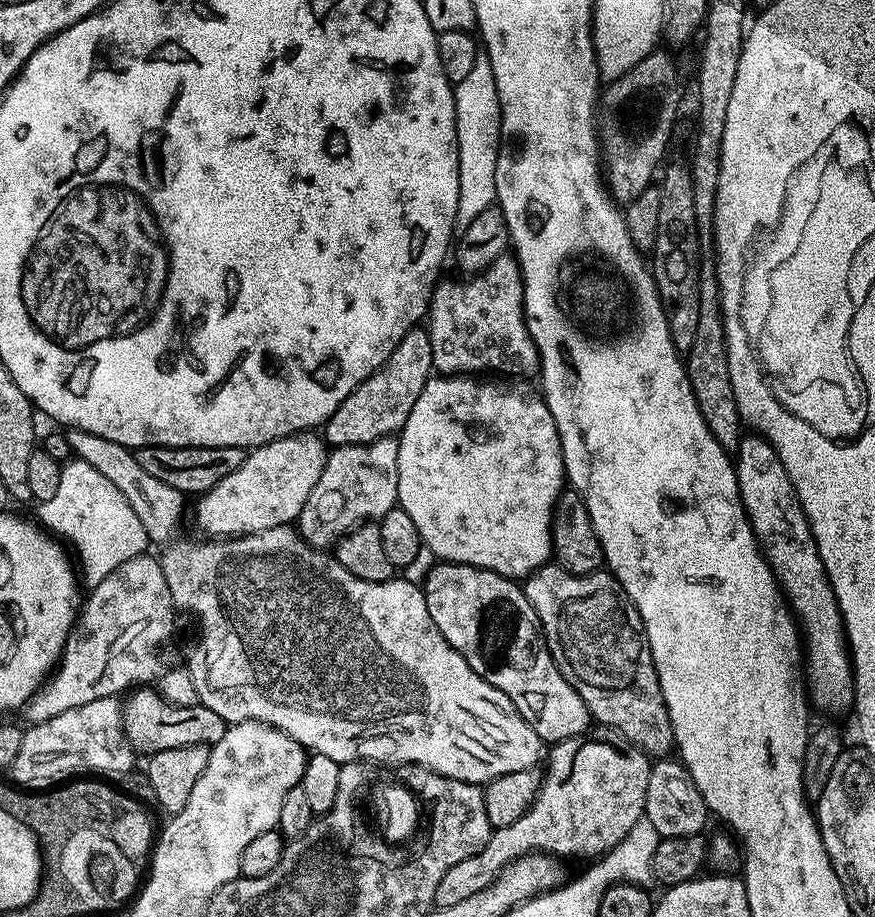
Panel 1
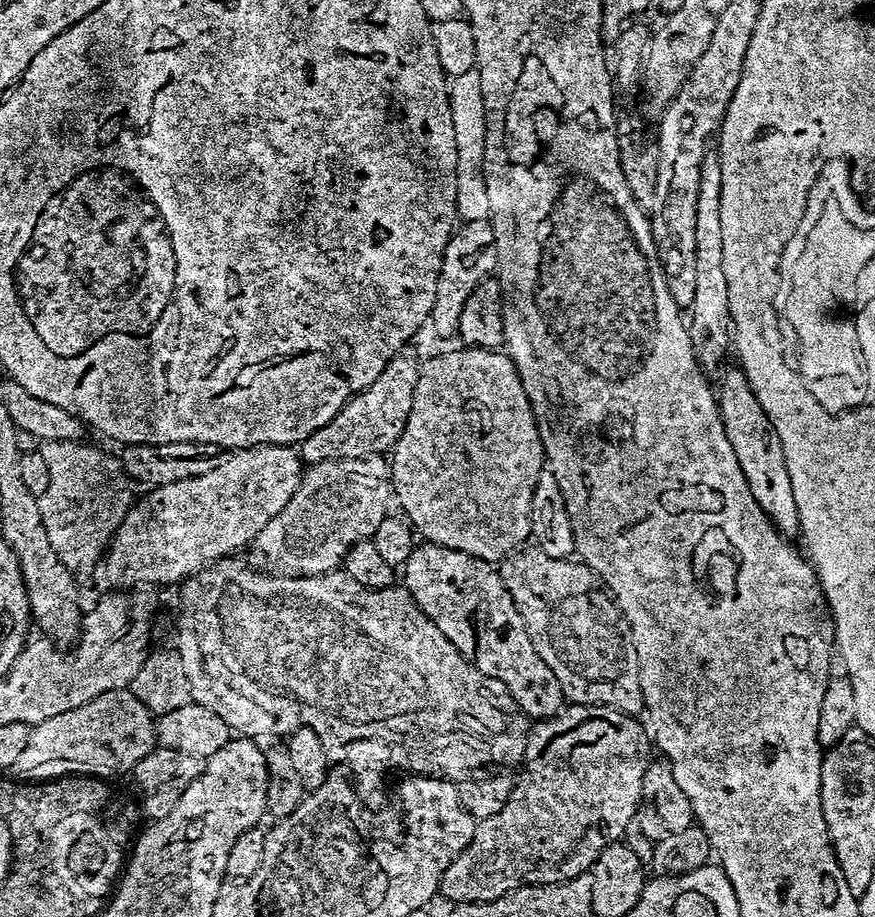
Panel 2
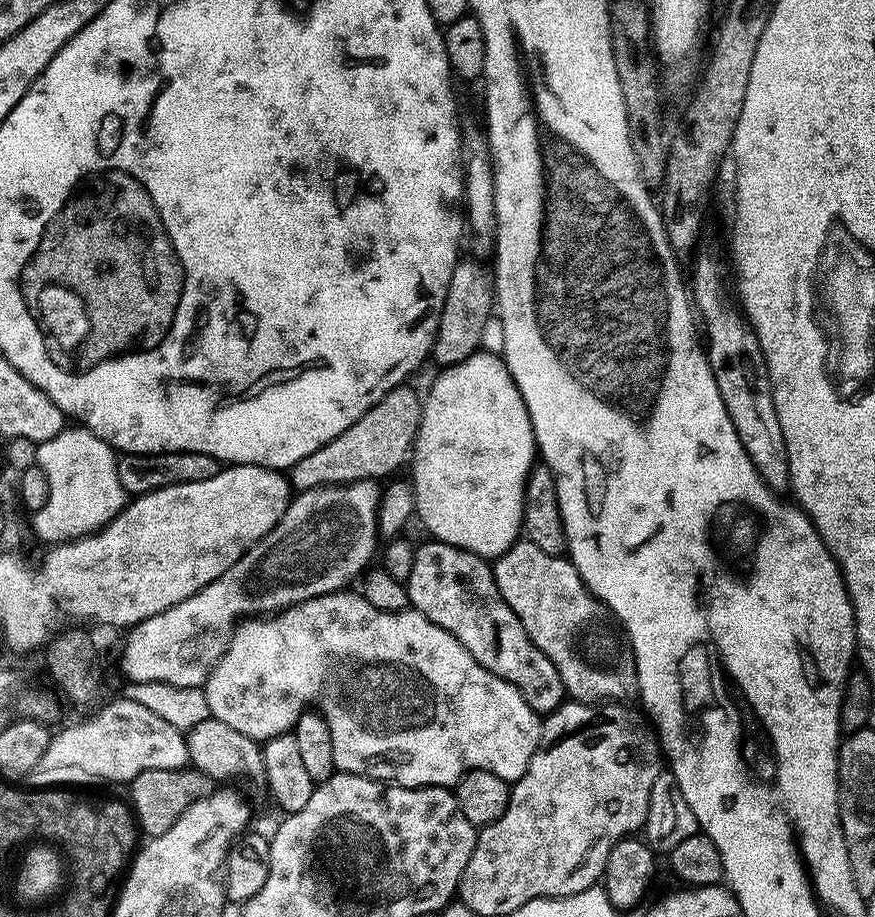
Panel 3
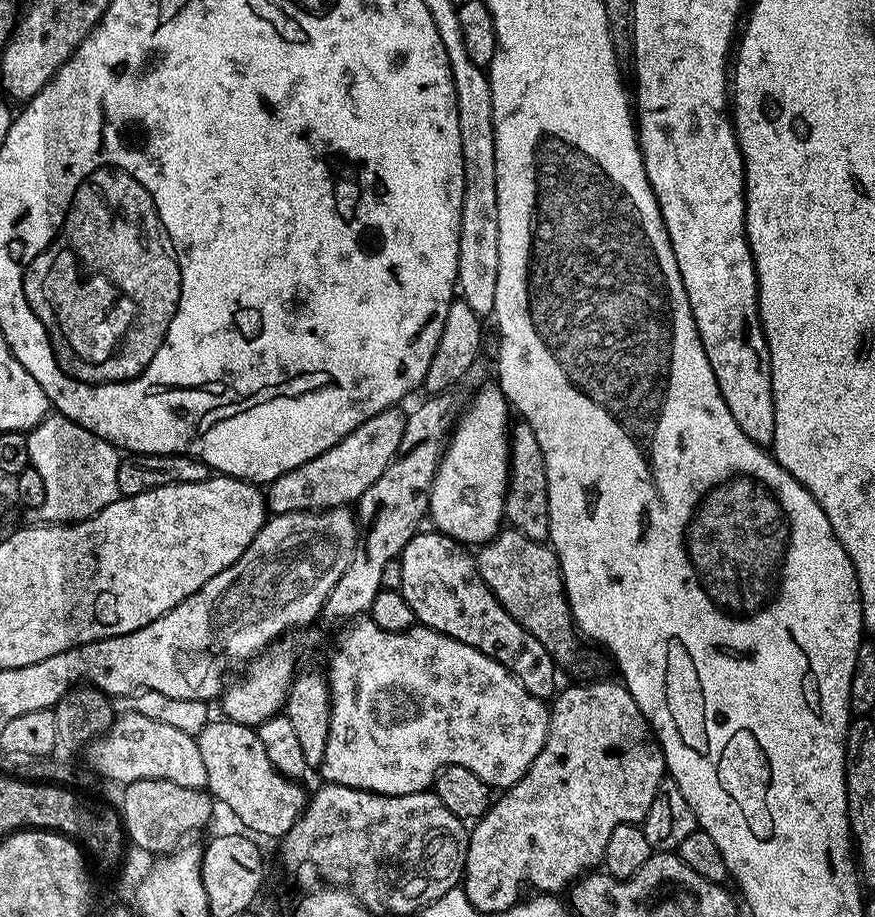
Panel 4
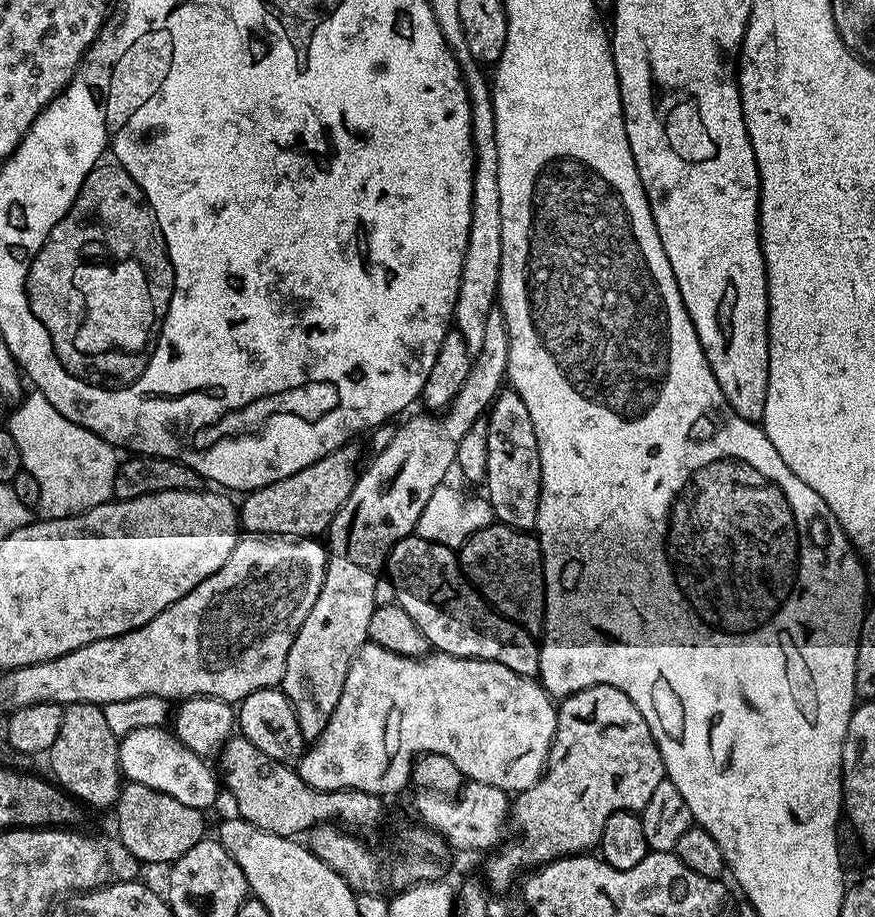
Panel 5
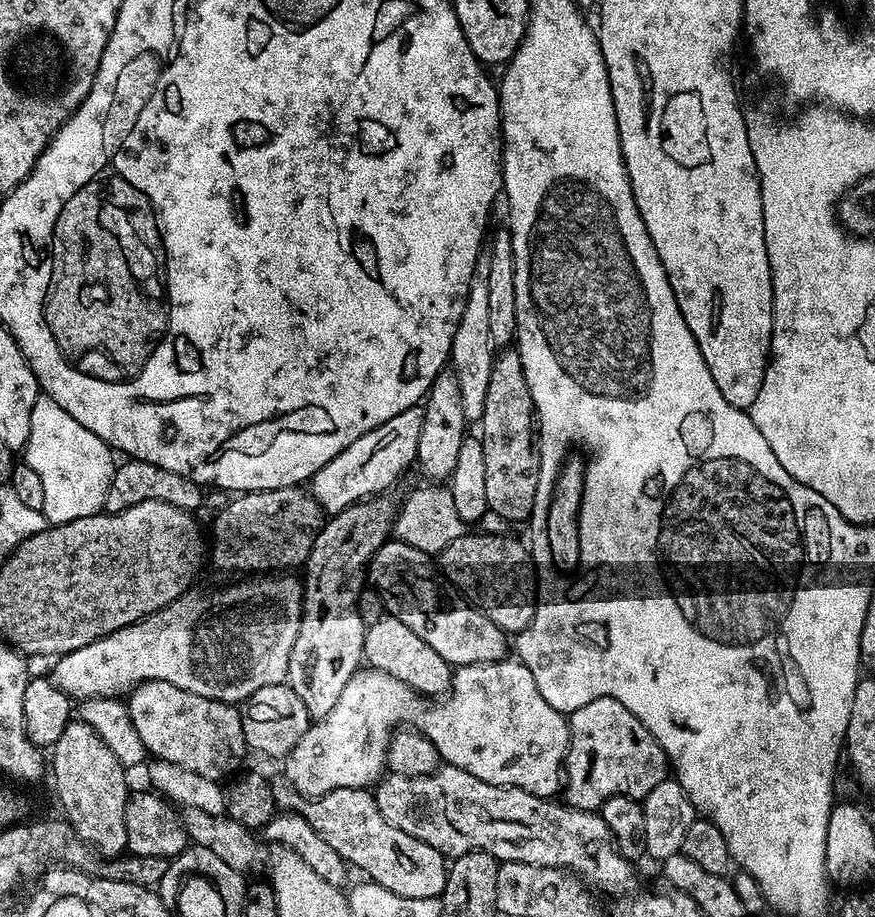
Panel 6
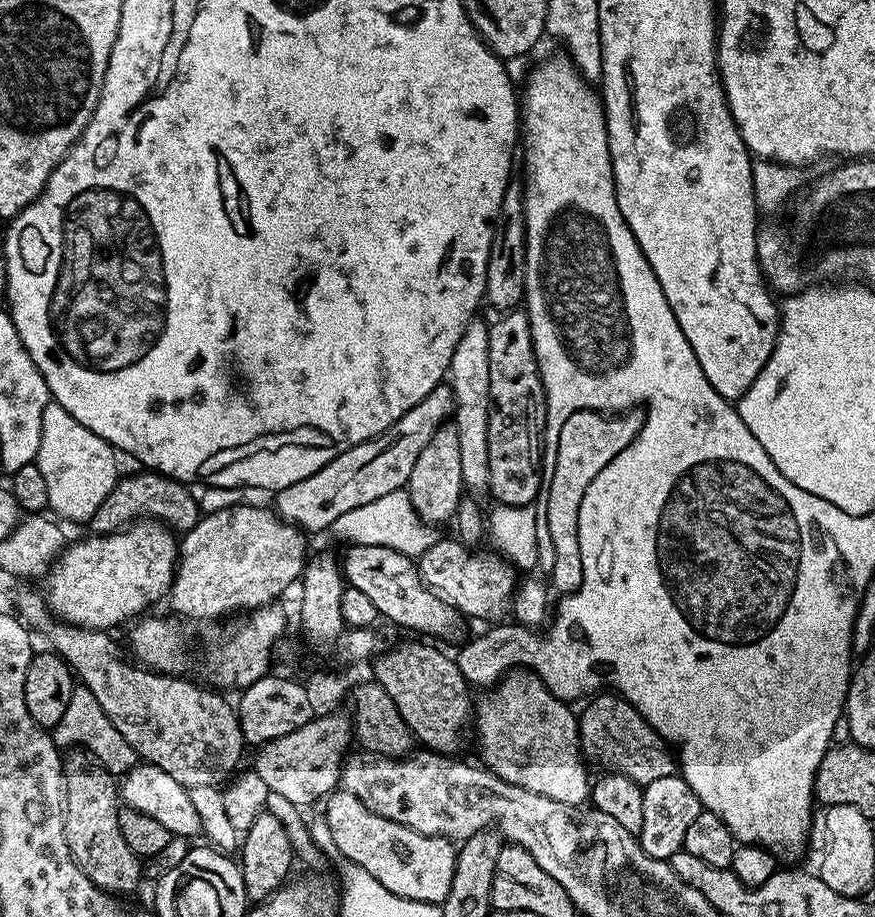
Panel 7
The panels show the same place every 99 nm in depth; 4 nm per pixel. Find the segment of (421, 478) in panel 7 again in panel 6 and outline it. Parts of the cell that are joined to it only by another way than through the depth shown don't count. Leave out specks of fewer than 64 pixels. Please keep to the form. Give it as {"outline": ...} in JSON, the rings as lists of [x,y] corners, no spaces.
{"outline":[[[451,370],[439,372],[434,378],[434,382],[428,387],[428,394],[422,401],[424,417],[422,418],[422,434],[418,434],[418,450],[416,451],[416,464],[426,475],[429,481],[444,482],[449,479],[454,466],[457,465],[458,450],[462,447],[462,442],[470,428],[470,421],[462,410],[462,390],[458,387],[456,373]]]}

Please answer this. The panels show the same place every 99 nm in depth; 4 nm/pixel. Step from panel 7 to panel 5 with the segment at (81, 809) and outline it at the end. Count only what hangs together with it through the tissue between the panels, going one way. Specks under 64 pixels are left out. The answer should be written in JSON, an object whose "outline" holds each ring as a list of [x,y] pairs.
{"outline":[[[70,704],[62,714],[62,730],[54,746],[46,754],[46,760],[52,767],[55,783],[75,798],[81,805],[89,804],[92,808],[115,809],[116,799],[120,797],[122,773],[120,770],[120,745],[118,738],[106,724],[106,714],[98,704]]]}

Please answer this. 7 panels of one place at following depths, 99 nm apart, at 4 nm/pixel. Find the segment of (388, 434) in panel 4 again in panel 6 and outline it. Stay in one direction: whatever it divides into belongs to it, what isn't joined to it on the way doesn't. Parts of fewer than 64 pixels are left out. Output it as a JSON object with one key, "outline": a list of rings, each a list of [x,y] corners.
{"outline":[[[297,486],[236,494],[229,500],[232,501],[217,514],[216,521],[212,524],[212,536],[210,532],[210,564],[212,560],[218,571],[240,572],[236,574],[276,574],[281,570],[299,569],[308,563],[314,538],[326,523],[326,513],[320,509],[320,504],[312,497],[311,491]]]}

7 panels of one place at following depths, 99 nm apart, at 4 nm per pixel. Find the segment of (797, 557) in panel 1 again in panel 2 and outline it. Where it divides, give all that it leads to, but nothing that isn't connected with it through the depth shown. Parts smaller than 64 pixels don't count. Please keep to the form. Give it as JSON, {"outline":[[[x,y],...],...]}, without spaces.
{"outline":[[[739,367],[730,368],[727,369],[729,372],[724,378],[724,386],[719,391],[718,403],[730,446],[734,446],[738,466],[742,466],[742,474],[746,474],[746,486],[750,486],[754,502],[762,506],[764,513],[772,519],[781,534],[789,538],[799,537],[801,530],[798,502],[794,502],[794,486],[790,482],[790,470],[786,470],[782,438],[778,438],[774,422],[766,418],[766,410],[762,410],[762,402],[758,402],[746,374]]]}

